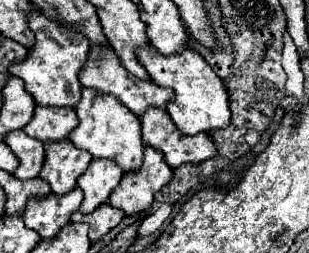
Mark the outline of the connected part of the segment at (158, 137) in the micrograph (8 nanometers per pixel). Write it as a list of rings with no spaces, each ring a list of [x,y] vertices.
[[[147,110],[143,114],[143,142],[163,152],[165,162],[171,168],[181,164],[199,164],[215,156],[215,144],[209,140],[209,134],[185,136],[173,122],[167,110]]]

